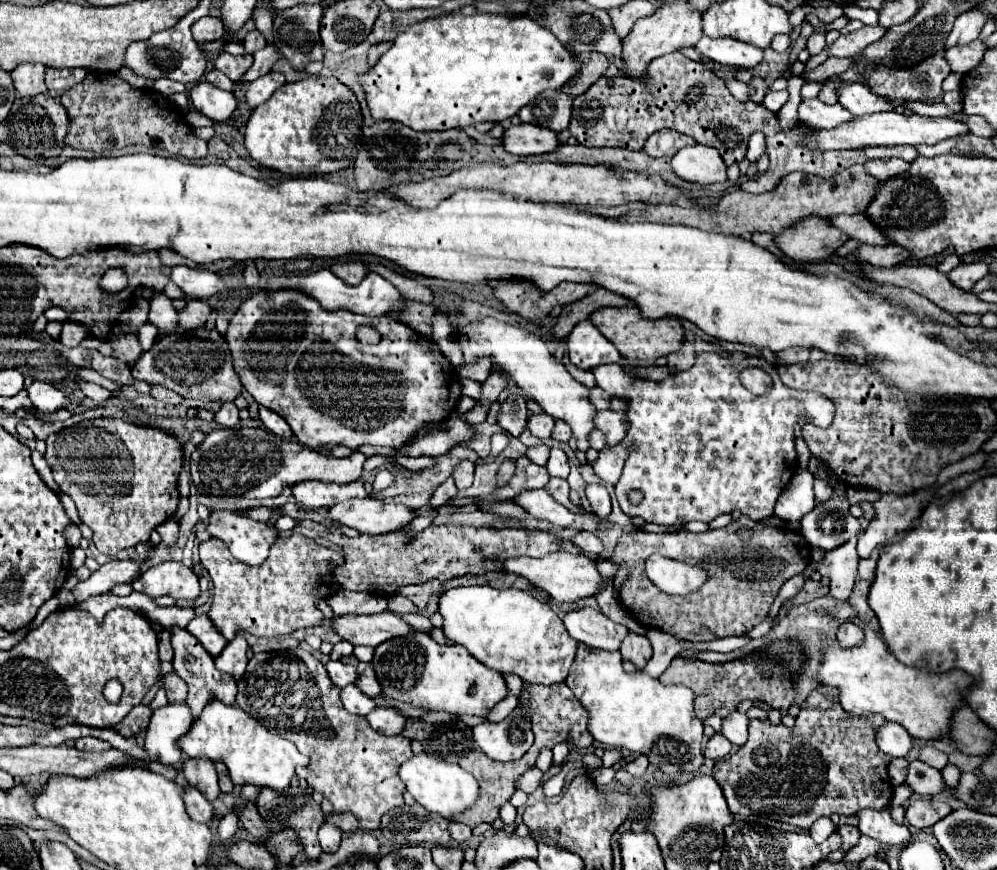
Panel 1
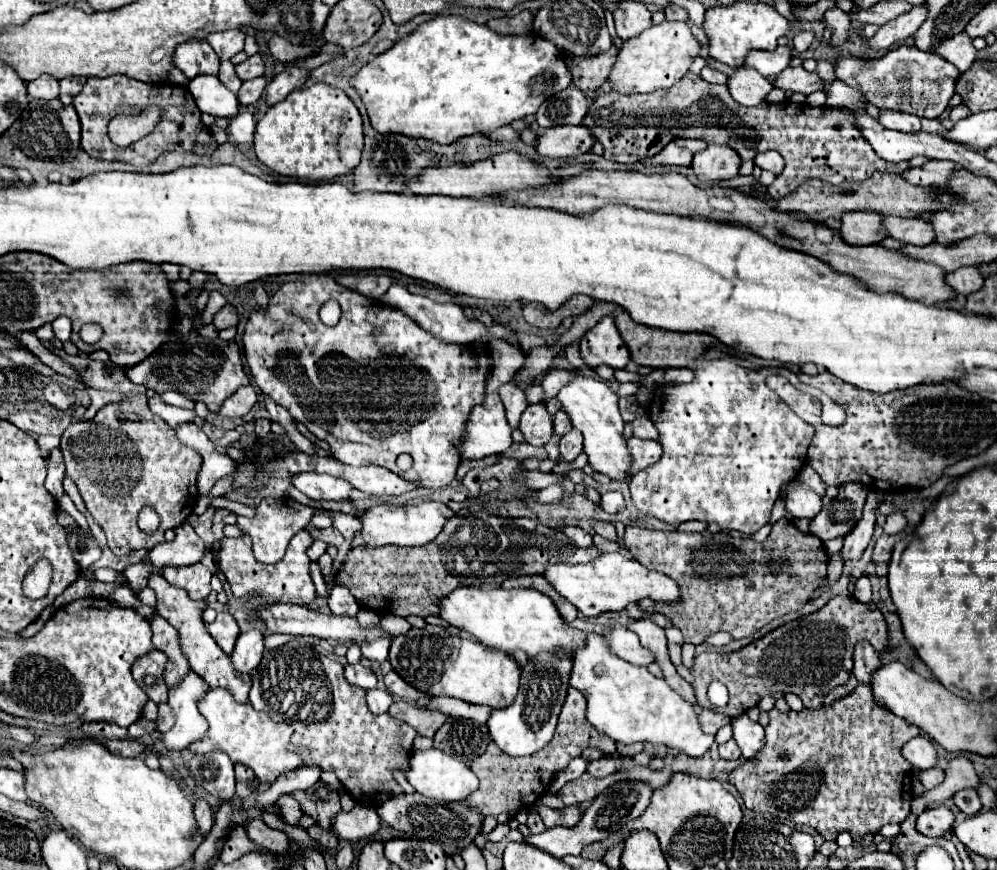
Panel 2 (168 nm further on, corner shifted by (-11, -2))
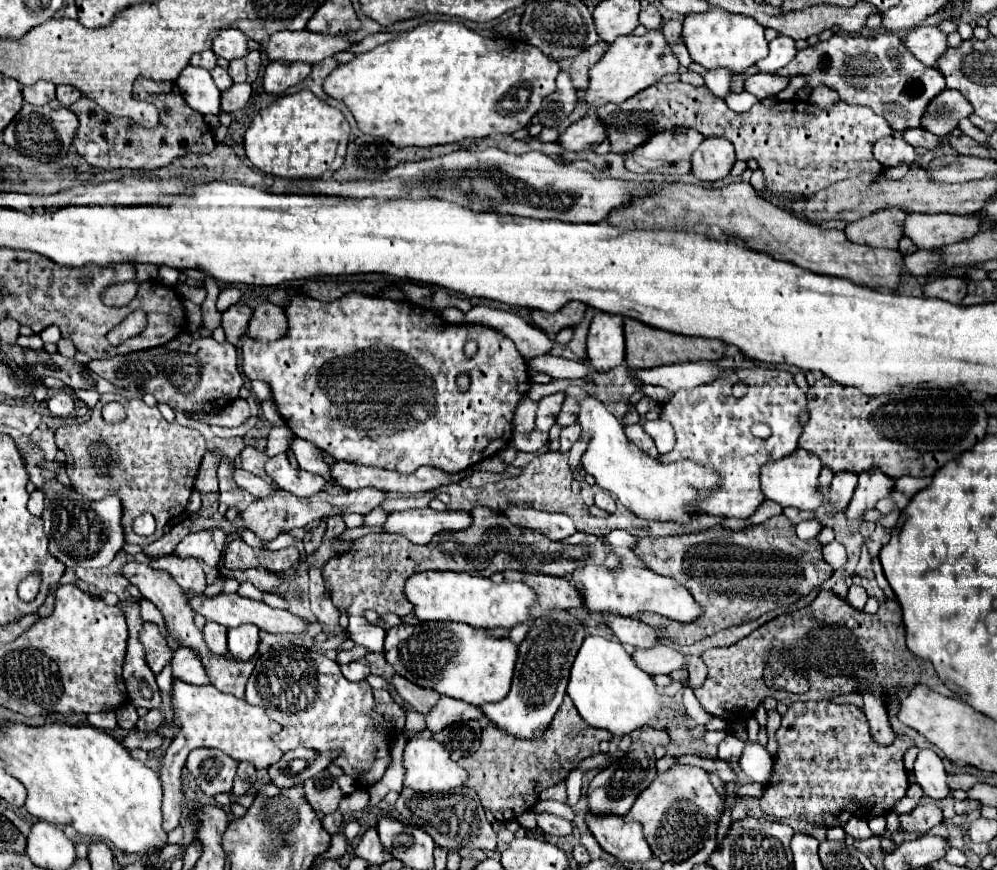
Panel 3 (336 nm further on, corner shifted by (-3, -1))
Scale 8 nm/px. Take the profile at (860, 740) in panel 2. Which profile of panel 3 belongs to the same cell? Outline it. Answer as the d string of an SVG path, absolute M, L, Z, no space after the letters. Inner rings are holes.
M807 701L793 703L775 733L779 751L775 755L775 767L769 785L761 797L761 809L777 819L799 817L805 821L823 821L823 813L839 815L841 811L851 811L857 817L885 815L891 807L905 797L909 781L903 767L903 753L913 745L907 735L895 739L889 747L879 747L869 733L869 723L865 713L855 705L835 705L831 701Z

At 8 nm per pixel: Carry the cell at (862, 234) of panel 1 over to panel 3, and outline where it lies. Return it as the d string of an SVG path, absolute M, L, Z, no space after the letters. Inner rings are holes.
M911 213L905 221L905 235L913 239L919 249L933 249L957 243L959 239L969 239L981 229L981 219L977 215L927 215Z

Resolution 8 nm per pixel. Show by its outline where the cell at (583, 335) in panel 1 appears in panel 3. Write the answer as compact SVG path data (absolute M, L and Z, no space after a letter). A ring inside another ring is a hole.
M597 311L587 337L589 363L597 371L611 371L625 361L625 333L623 317Z

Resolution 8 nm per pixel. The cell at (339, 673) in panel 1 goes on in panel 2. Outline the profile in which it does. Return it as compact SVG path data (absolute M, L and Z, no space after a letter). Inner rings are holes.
M347 664L345 666L345 678L359 688L375 688L377 686L377 678L373 674L371 668L365 668L361 664Z

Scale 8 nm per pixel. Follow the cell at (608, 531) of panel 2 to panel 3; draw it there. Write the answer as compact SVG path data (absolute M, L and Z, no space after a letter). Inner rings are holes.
M611 531L611 533L605 537L605 541L607 541L609 545L613 545L613 547L629 547L629 549L635 549L635 545L637 545L635 535L631 535L631 533L627 533L627 531Z

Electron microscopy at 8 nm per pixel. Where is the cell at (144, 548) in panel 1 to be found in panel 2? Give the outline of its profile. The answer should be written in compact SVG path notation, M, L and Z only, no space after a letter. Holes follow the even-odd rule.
M183 522L175 530L175 534L177 536L173 542L163 542L149 550L147 562L155 570L161 570L165 566L189 566L203 558L205 554L203 540L193 532L193 528L187 522Z

